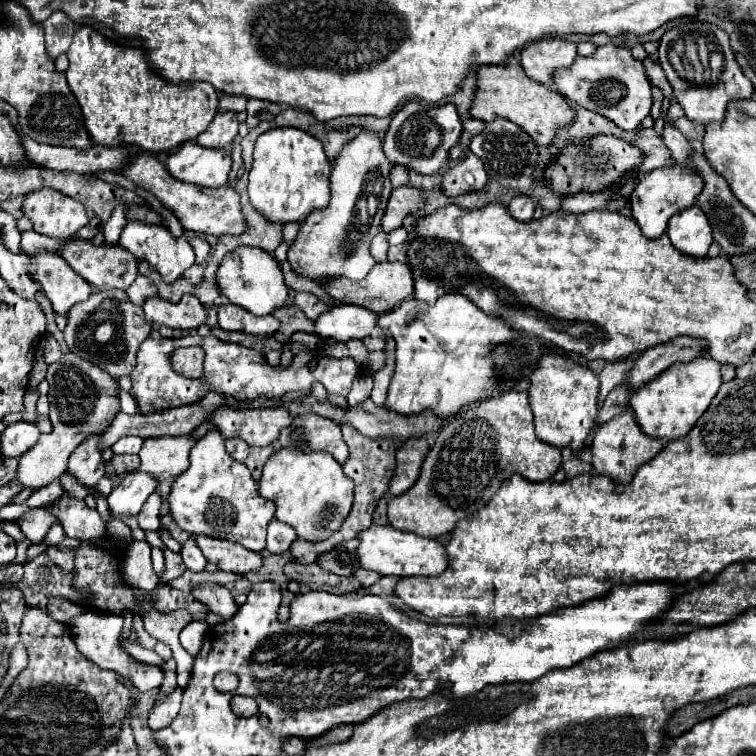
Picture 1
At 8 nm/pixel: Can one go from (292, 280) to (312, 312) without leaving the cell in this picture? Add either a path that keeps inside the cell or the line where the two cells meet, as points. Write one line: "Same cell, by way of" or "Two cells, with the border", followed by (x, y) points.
Two cells, with the border (295, 293), (311, 292), (318, 298), (321, 298), (321, 300), (325, 300), (332, 307)

